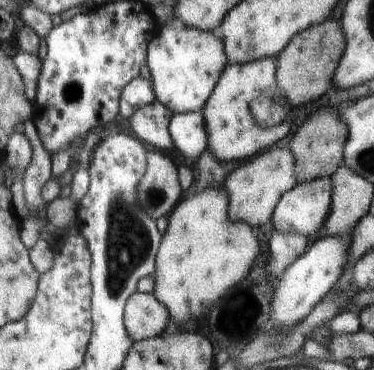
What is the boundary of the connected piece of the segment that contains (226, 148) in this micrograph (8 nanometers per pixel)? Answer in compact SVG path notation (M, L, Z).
M268 57L243 65L230 65L223 70L201 110L205 121L207 148L216 160L250 160L254 155L274 147L278 140L282 140L292 130L290 106L286 102L282 104L282 94L276 82L275 60L276 57Z

